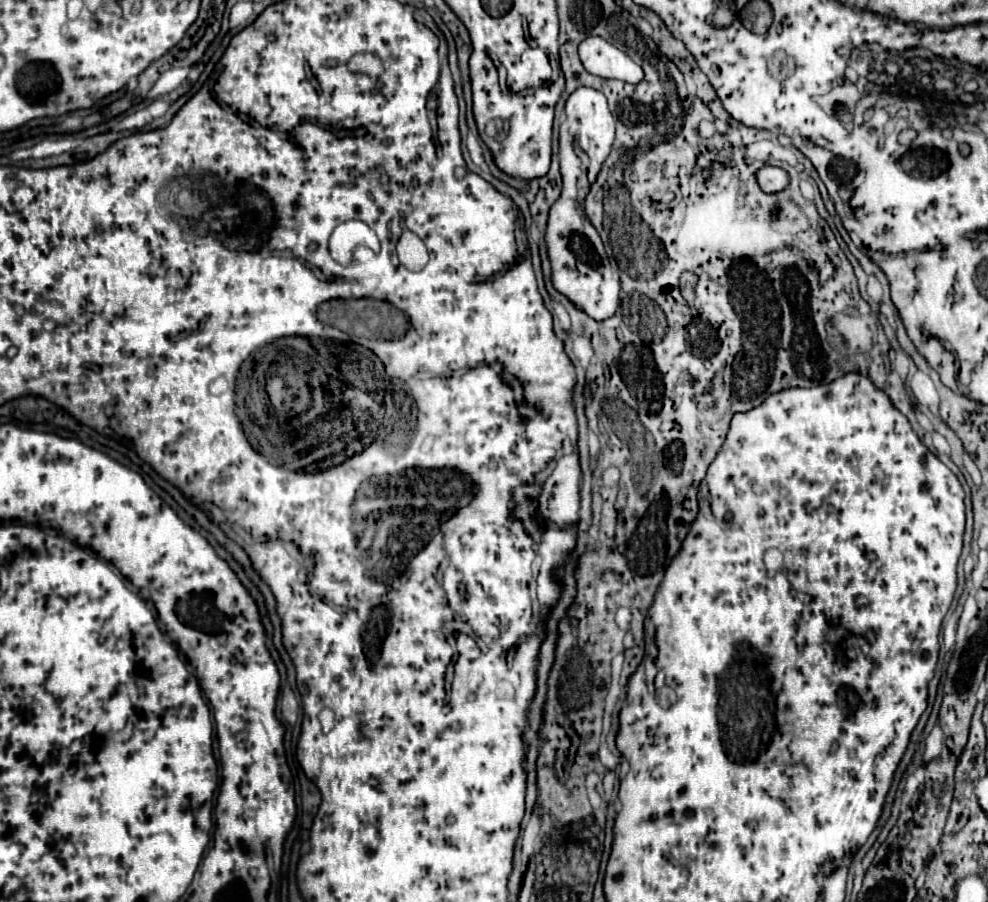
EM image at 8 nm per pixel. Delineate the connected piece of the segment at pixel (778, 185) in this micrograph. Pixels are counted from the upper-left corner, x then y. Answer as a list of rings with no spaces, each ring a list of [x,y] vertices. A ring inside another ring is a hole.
[[[763,166],[757,172],[757,180],[759,180],[759,186],[761,186],[763,192],[775,194],[775,192],[781,192],[781,190],[787,188],[789,174],[783,168],[777,168],[777,166]]]

